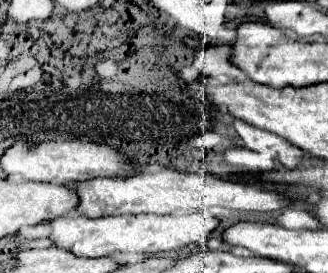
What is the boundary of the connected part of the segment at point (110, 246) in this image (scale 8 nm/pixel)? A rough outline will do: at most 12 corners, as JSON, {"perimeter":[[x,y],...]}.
{"perimeter":[[210,213],[58,217],[48,239],[78,257],[202,243]]}

